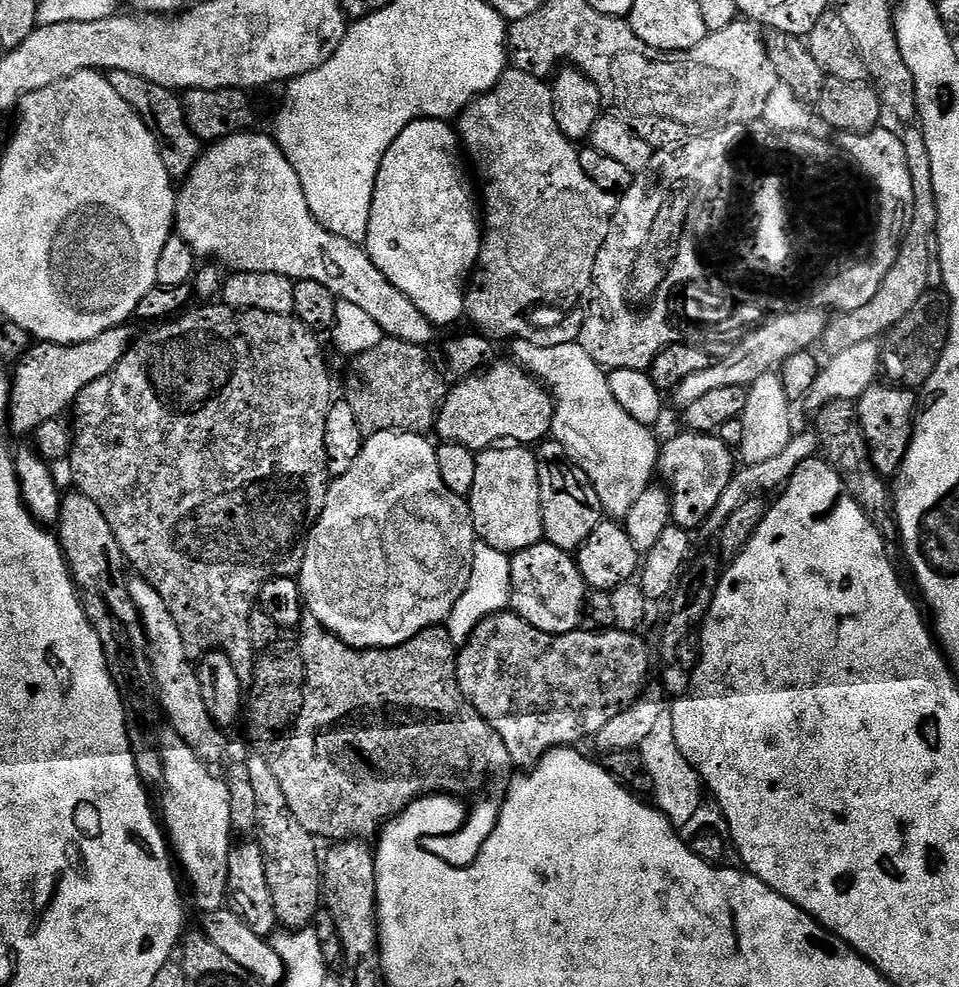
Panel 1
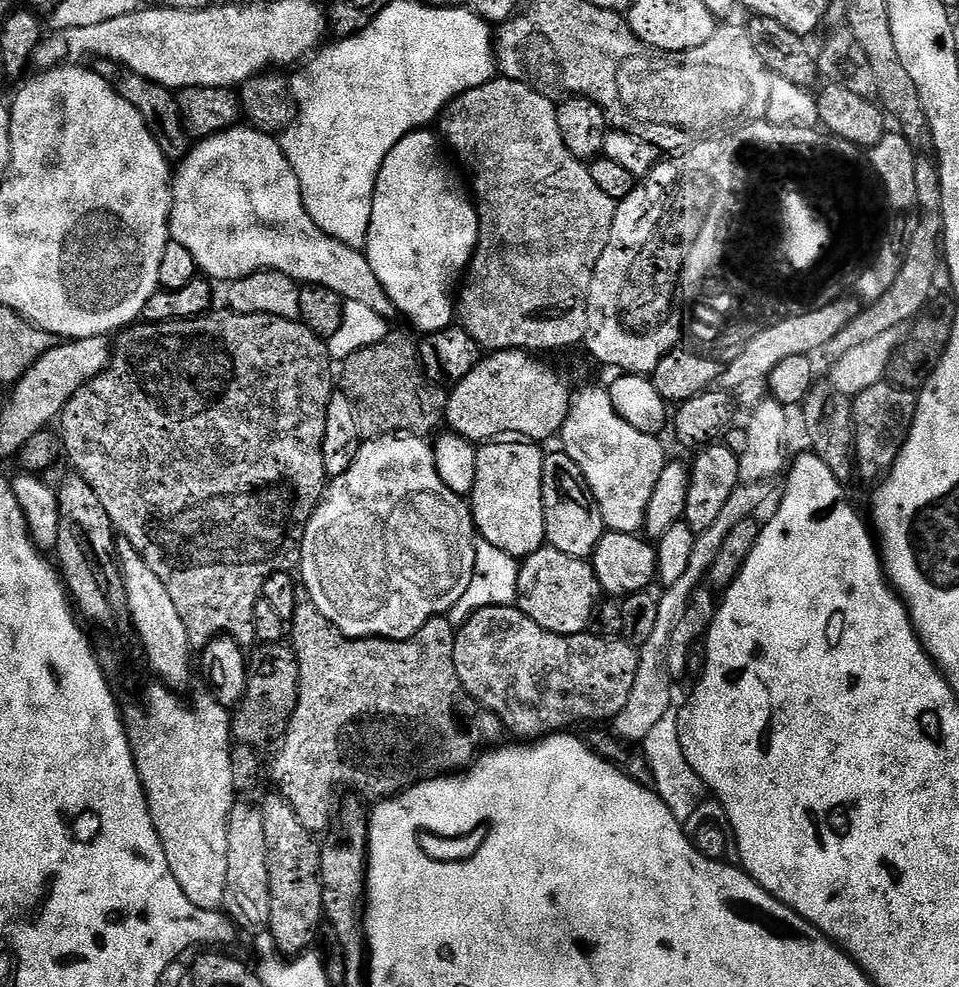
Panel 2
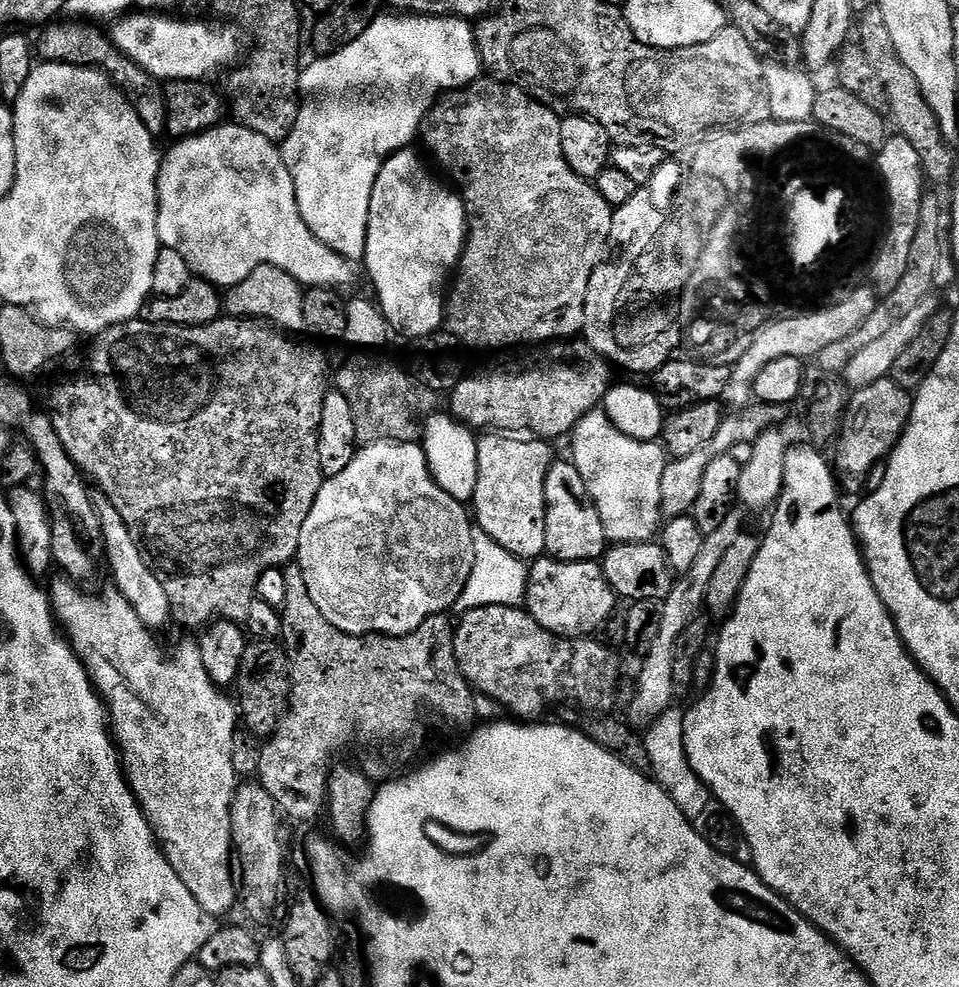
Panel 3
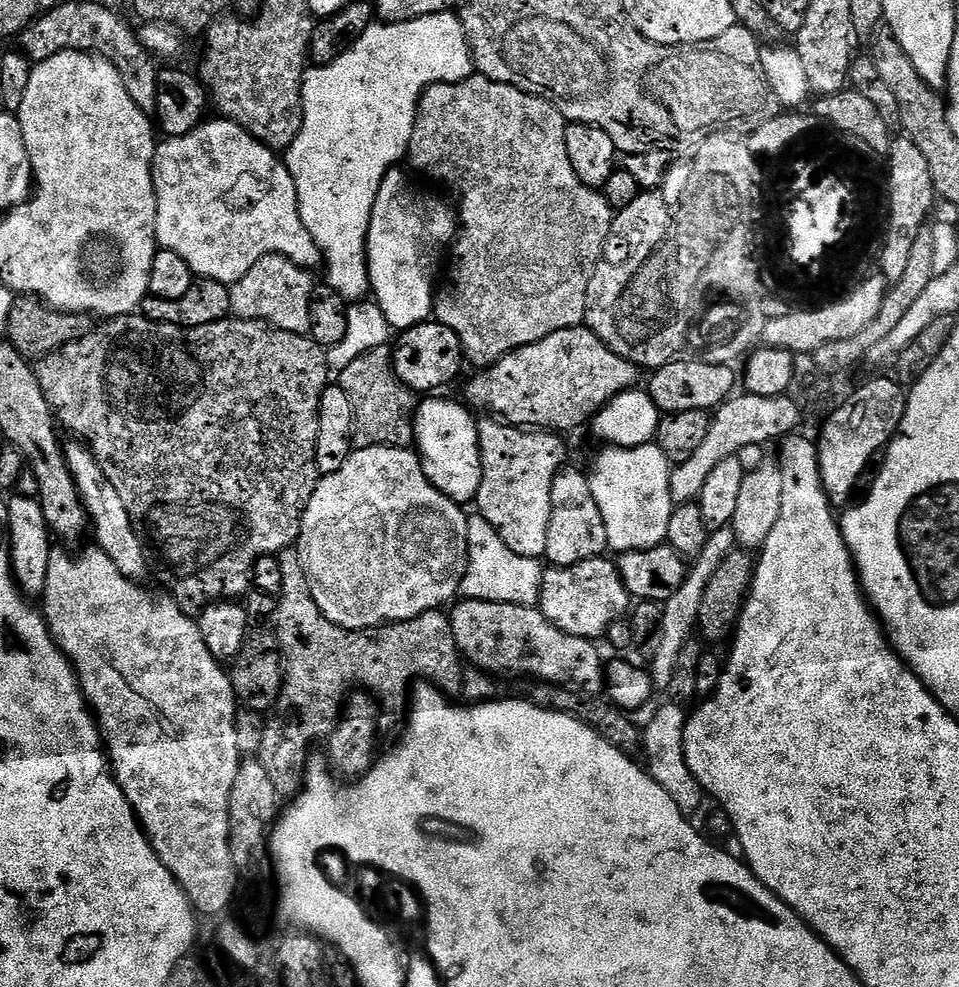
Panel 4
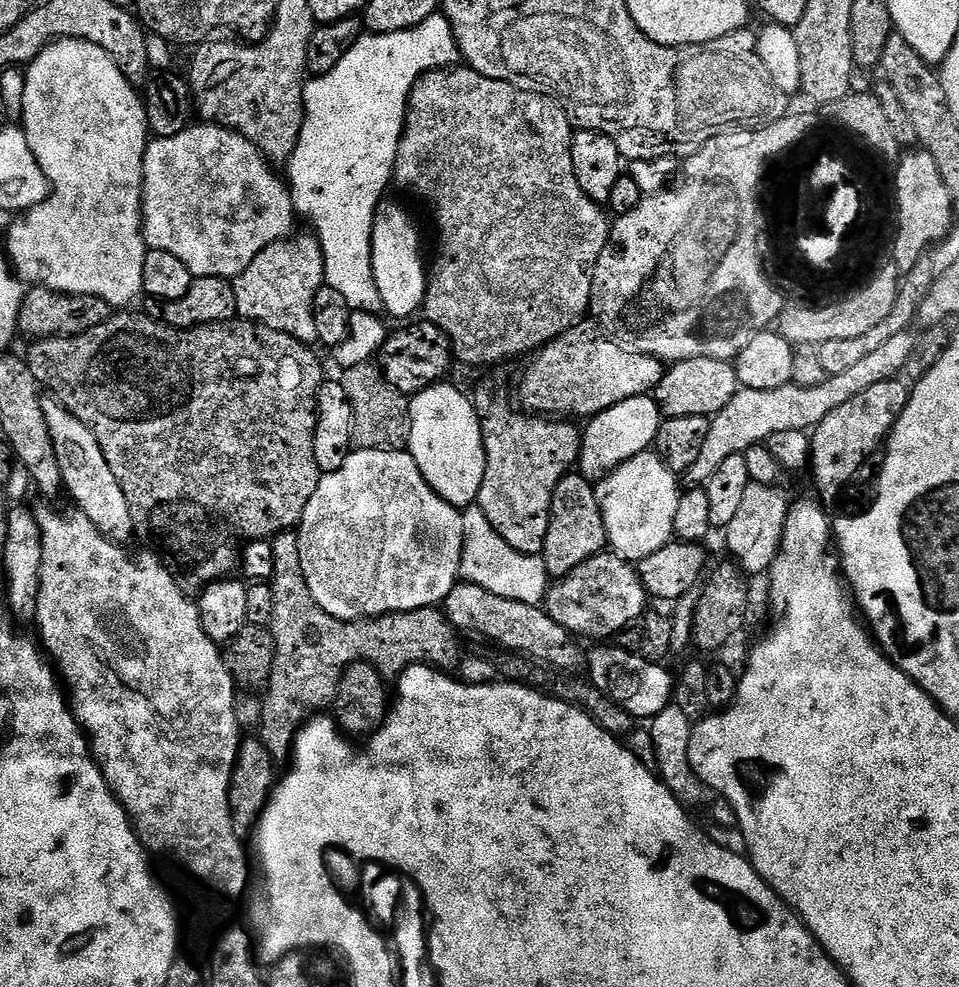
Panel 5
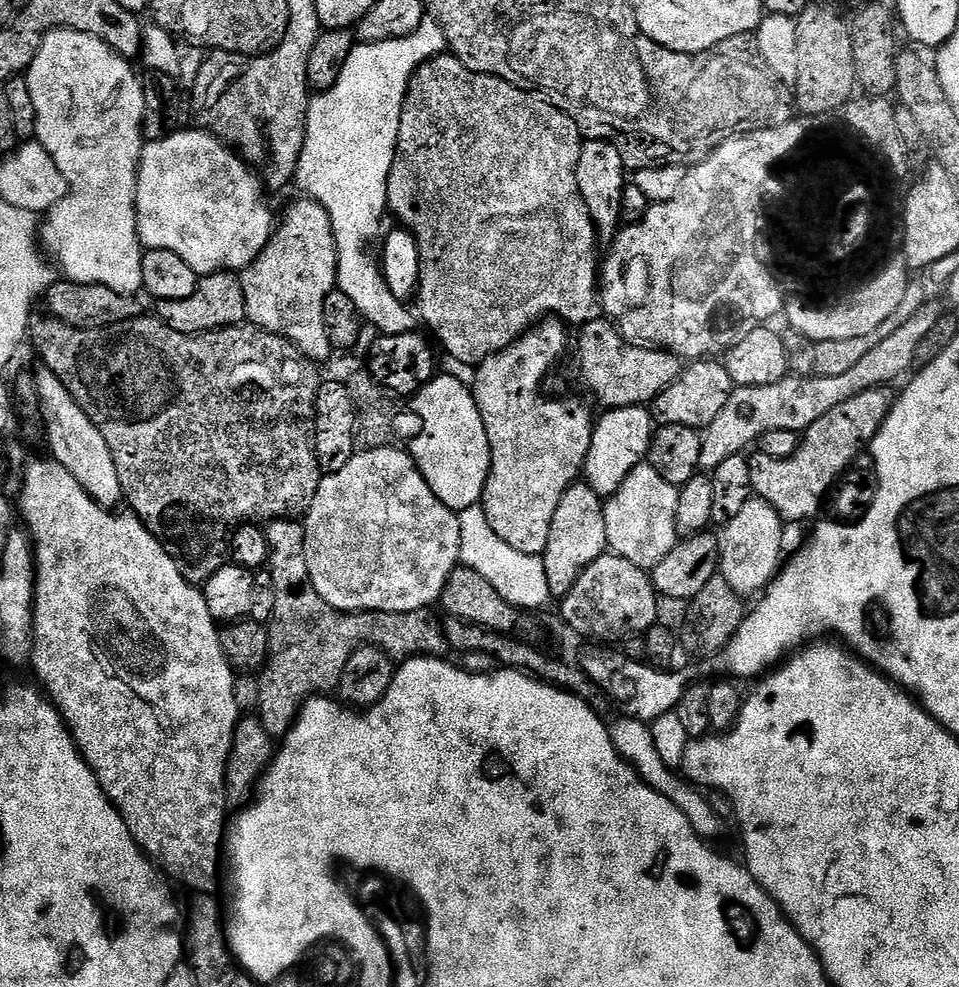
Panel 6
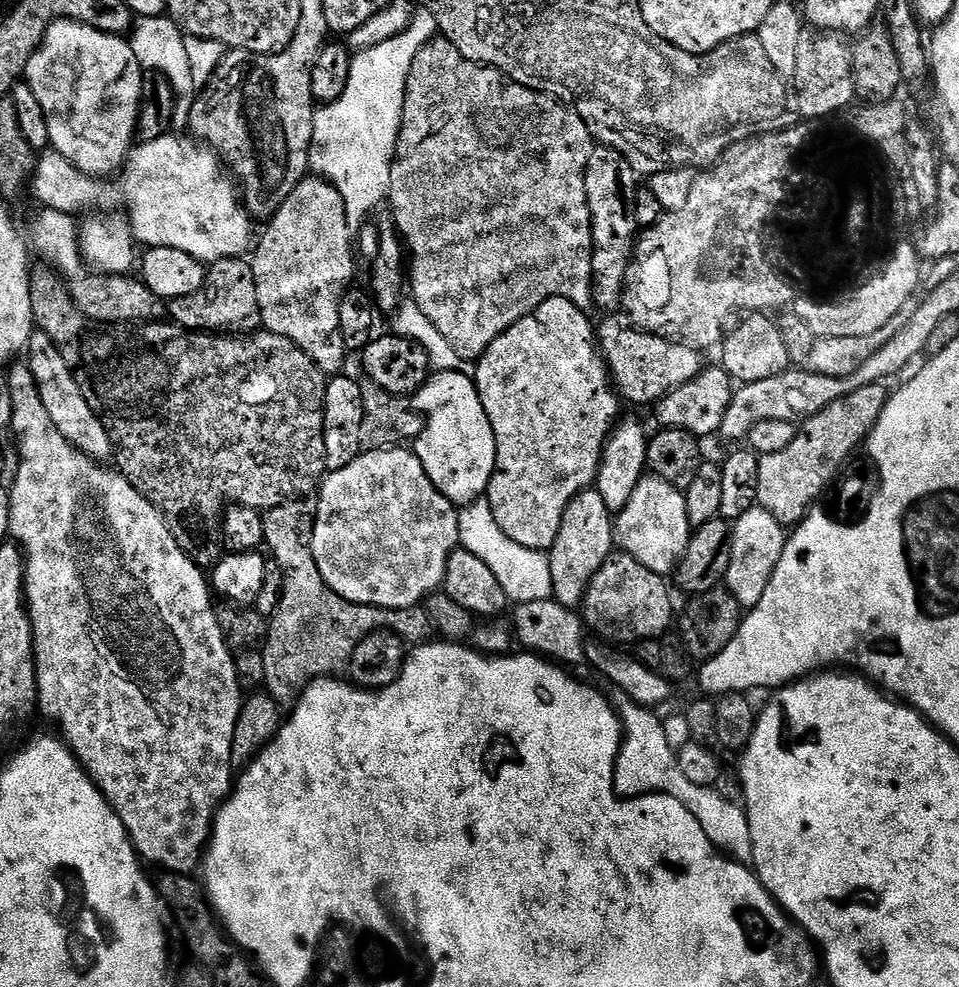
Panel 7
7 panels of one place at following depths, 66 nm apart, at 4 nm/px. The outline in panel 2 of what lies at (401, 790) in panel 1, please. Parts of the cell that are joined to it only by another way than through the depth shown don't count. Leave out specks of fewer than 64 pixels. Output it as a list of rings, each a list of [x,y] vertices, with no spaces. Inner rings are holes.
[[[307,598],[301,599],[294,610],[294,618],[290,621],[290,647],[296,651],[298,670],[300,671],[300,693],[294,714],[290,718],[288,732],[279,745],[276,757],[272,760],[272,780],[276,783],[275,791],[284,797],[292,807],[294,814],[298,814],[298,822],[306,826],[306,830],[313,834],[324,834],[333,827],[342,803],[342,796],[336,791],[339,788],[353,788],[357,797],[368,802],[380,802],[385,798],[399,796],[407,788],[412,788],[424,780],[434,780],[437,776],[450,776],[463,773],[472,767],[477,756],[485,751],[487,740],[496,740],[505,735],[506,729],[500,722],[500,717],[489,714],[480,707],[480,703],[469,696],[458,678],[458,670],[454,668],[454,642],[456,641],[456,628],[447,615],[436,616],[428,620],[422,630],[415,632],[405,640],[383,640],[381,636],[365,636],[357,638],[347,636],[338,626],[330,623],[314,606],[314,602]]]

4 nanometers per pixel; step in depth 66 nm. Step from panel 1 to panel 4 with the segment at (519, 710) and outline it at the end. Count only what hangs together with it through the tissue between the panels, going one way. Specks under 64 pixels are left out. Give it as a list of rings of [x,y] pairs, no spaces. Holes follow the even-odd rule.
[[[461,599],[452,610],[450,619],[454,630],[454,642],[461,657],[469,665],[472,663],[474,667],[481,668],[484,672],[497,672],[500,676],[533,676],[533,681],[543,682],[557,689],[577,688],[578,691],[585,692],[583,695],[588,698],[599,697],[605,691],[606,660],[600,657],[599,650],[595,648],[597,645],[581,636],[558,630],[558,626],[551,624],[541,614],[539,607],[527,604],[503,604],[493,600]]]

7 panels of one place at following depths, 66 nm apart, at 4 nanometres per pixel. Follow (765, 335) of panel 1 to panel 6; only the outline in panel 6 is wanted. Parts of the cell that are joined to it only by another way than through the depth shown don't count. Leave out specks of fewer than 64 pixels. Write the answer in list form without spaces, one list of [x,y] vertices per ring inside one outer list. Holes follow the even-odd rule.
[[[896,258],[893,264],[888,264],[865,288],[860,288],[849,300],[836,304],[833,308],[812,307],[804,300],[789,300],[785,303],[783,315],[788,316],[787,327],[791,331],[810,338],[815,344],[822,342],[843,342],[846,338],[862,338],[878,330],[898,305],[902,303],[902,294],[906,294],[910,283],[910,272],[903,259]]]

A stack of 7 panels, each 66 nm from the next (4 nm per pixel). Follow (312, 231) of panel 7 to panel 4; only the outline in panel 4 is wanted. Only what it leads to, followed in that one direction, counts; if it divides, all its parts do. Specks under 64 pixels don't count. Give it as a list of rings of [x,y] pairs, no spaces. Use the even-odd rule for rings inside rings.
[[[263,256],[234,285],[231,285],[231,315],[237,320],[261,320],[290,334],[308,335],[310,330],[310,298],[314,281],[313,273],[299,268],[285,256]]]

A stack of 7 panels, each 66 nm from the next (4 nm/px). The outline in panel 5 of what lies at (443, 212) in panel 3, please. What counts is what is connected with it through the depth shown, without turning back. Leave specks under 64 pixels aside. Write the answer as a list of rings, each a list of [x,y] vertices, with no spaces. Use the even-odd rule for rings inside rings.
[[[381,203],[376,209],[376,224],[372,227],[374,280],[381,294],[383,311],[404,322],[412,318],[407,316],[423,309],[424,295],[428,293],[429,269],[426,260],[424,264],[424,248],[420,245],[419,230],[398,205],[388,203]]]

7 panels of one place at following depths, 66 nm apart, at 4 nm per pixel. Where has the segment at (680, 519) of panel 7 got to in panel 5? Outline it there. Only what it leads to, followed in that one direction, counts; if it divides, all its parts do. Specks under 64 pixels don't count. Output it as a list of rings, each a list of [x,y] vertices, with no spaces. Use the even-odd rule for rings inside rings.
[[[649,450],[630,458],[630,462],[622,462],[622,466],[595,485],[608,535],[607,547],[615,555],[639,562],[673,543],[674,514],[682,495],[682,487],[676,480],[679,480],[677,473],[670,471],[655,451]]]

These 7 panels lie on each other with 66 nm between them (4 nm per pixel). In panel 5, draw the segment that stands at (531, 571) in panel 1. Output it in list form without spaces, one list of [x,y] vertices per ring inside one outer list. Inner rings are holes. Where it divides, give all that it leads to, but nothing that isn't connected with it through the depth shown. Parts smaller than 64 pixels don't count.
[[[608,550],[601,552],[599,556],[582,562],[582,566],[570,570],[570,574],[559,577],[549,587],[546,597],[548,616],[554,618],[554,622],[558,622],[558,626],[562,626],[576,638],[589,636],[590,639],[594,640],[592,642],[608,642],[619,637],[621,632],[631,629],[632,623],[635,620],[637,623],[644,616],[649,607],[647,604],[650,604],[650,597],[644,591],[637,569],[629,561],[623,560],[622,557]]]

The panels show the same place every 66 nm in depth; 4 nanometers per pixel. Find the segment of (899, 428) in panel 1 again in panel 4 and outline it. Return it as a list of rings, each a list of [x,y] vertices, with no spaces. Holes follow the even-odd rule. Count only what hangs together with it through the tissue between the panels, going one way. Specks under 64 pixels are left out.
[[[895,379],[872,380],[864,384],[845,404],[840,404],[828,416],[818,435],[820,477],[824,493],[833,505],[847,505],[860,475],[872,459],[879,457],[896,436],[908,405],[905,389]]]

